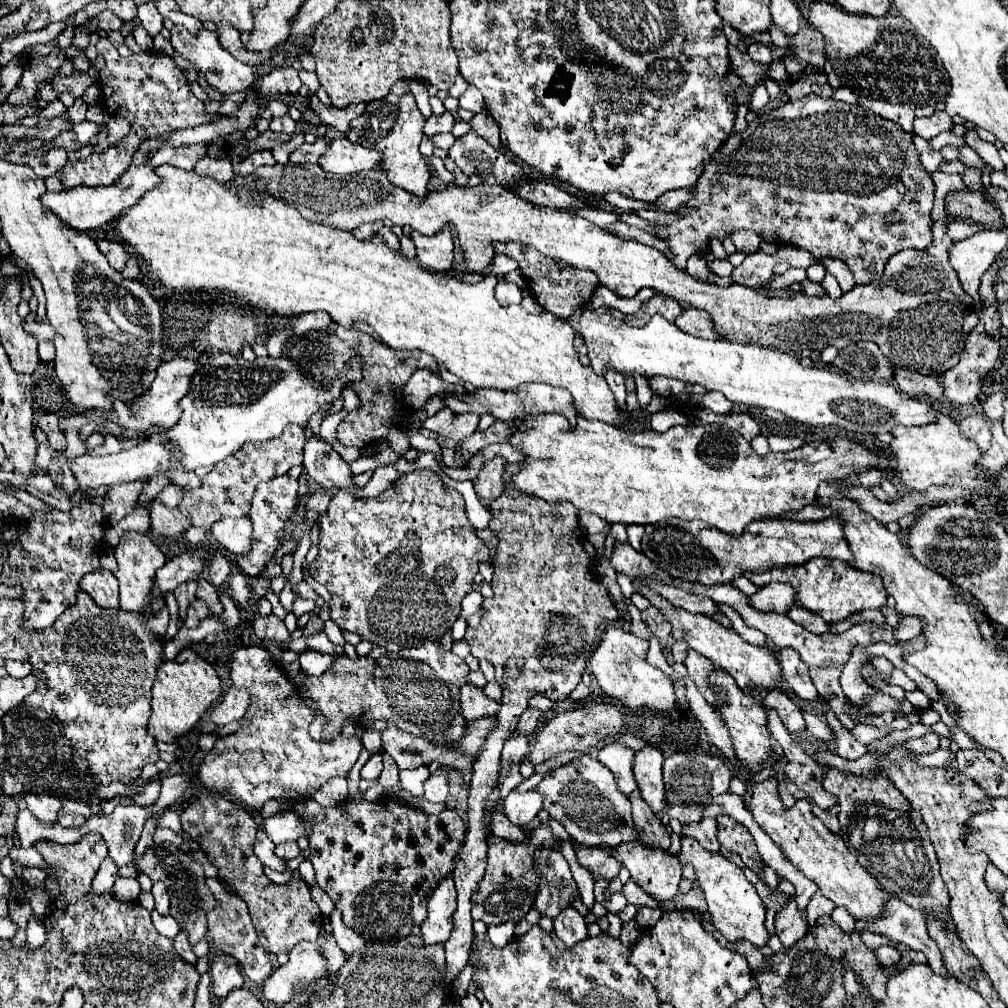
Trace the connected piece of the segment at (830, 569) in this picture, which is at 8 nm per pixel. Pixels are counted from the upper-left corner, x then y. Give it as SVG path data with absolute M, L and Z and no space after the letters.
M812 558L806 564L800 566L786 566L786 568L774 568L766 574L746 574L756 586L770 584L770 582L788 582L796 588L798 600L808 610L814 610L820 614L826 622L834 624L840 620L846 620L854 612L860 610L880 610L886 606L886 590L882 586L882 580L874 574L856 570L854 566L848 566L838 560L830 558Z

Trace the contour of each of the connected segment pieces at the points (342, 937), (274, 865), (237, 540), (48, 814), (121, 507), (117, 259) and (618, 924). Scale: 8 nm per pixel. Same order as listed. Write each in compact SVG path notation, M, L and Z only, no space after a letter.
M332 910L330 914L330 922L332 922L332 932L334 938L338 940L338 946L342 946L342 950L350 956L354 950L360 950L364 946L364 938L360 934L356 934L354 930L350 930L344 922L342 922L342 914L340 910Z
M258 830L256 836L256 846L254 846L254 854L262 860L264 866L270 866L272 870L282 870L284 868L284 860L280 860L274 853L275 844L264 834L264 830Z
M224 518L212 526L212 536L234 556L250 552L252 522L250 518Z
M28 792L28 794L24 794L24 800L26 800L28 810L40 822L56 822L58 820L58 812L62 810L60 798L56 798L52 794L34 794L34 792Z
M144 482L112 486L104 502L106 520L122 520L126 514L130 514L136 508L136 500L138 500L138 494L142 492L142 486Z
M103 239L98 240L96 244L98 250L108 258L108 262L110 262L110 266L112 266L114 270L122 270L122 268L124 268L124 264L126 264L126 260L128 260L128 252L126 252L126 248L122 246L122 243Z
M609 912L607 914L607 919L609 921L610 926L608 932L606 933L612 936L613 938L619 938L623 924L620 917L616 913Z

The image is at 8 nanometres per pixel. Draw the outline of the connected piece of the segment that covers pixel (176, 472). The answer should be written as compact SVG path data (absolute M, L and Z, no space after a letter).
M174 466L174 470L168 470L170 474L166 474L168 478L170 478L170 482L174 484L174 486L178 486L180 490L196 490L196 488L200 488L200 480L198 480L198 476L194 474L194 472L184 472L180 466Z

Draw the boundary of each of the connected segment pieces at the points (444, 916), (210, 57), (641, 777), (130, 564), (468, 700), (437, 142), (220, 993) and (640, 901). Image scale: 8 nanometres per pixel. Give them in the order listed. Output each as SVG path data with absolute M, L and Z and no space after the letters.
M452 874L442 878L428 898L428 918L422 922L422 938L426 944L448 940L452 930L452 914L456 910L456 886Z
M174 26L170 42L172 42L174 50L180 56L184 56L186 60L190 60L190 64L204 74L208 84L212 88L216 88L218 92L222 92L222 94L232 94L232 92L238 92L238 90L248 90L256 82L256 78L258 78L256 66L248 66L248 64L238 62L232 54L228 54L220 46L218 36L214 32L210 32L210 30L202 30L202 34L190 34L184 26Z
M644 746L634 758L634 776L646 804L660 814L666 808L666 788L662 780L662 752L654 746Z
M128 532L120 544L114 550L114 556L118 560L118 568L114 576L120 582L120 608L126 612L150 616L152 612L152 594L154 594L154 574L156 570L166 562L166 556L160 552L160 548L144 534Z
M466 684L460 690L460 710L464 720L474 720L486 714L496 714L498 712L498 702L486 698L480 688Z
M445 132L445 133L434 135L433 137L431 137L431 140L435 148L440 148L445 151L448 151L448 149L456 141L456 138L452 134L452 132Z
M218 954L212 958L208 974L212 976L212 992L218 998L226 998L230 990L242 988L244 984L244 976L240 972L238 962L234 962L234 958L226 954Z
M628 880L622 888L622 894L626 896L626 900L630 904L636 904L636 906L650 906L650 908L658 908L660 902L656 902L650 894L646 894L634 880Z

